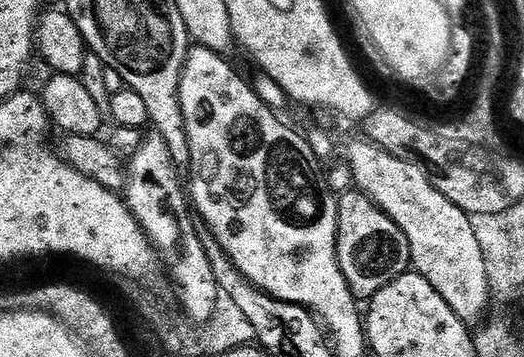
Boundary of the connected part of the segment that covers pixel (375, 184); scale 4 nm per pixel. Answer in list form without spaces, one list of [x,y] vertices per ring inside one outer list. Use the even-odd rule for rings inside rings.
[[[359,136],[360,138],[356,138],[353,140],[352,143],[348,146],[348,166],[350,169],[352,169],[352,178],[354,181],[355,189],[359,190],[361,194],[366,195],[366,197],[371,200],[373,204],[376,206],[380,206],[382,208],[382,212],[386,212],[390,216],[390,220],[394,220],[394,224],[398,224],[398,228],[402,228],[402,232],[406,232],[406,240],[410,240],[410,252],[412,253],[412,270],[415,271],[415,273],[421,274],[422,277],[424,277],[426,280],[430,280],[430,284],[434,284],[434,288],[437,290],[437,292],[442,296],[442,300],[446,300],[446,304],[450,304],[450,308],[454,308],[454,312],[456,315],[459,316],[460,319],[464,321],[466,324],[472,324],[475,323],[477,320],[475,318],[480,318],[484,314],[484,309],[488,306],[488,297],[493,297],[494,291],[492,289],[492,285],[488,282],[488,277],[486,276],[486,262],[482,260],[482,248],[480,245],[478,245],[478,236],[474,236],[474,224],[472,223],[472,219],[469,216],[468,213],[466,213],[462,208],[458,208],[455,204],[453,204],[450,200],[446,200],[446,196],[442,196],[442,192],[438,192],[438,188],[434,188],[434,184],[432,181],[428,179],[426,176],[426,172],[419,166],[418,164],[414,164],[413,162],[407,162],[406,160],[398,160],[398,156],[390,156],[390,152],[386,152],[381,148],[380,145],[377,144],[377,142],[369,142],[367,137]]]

